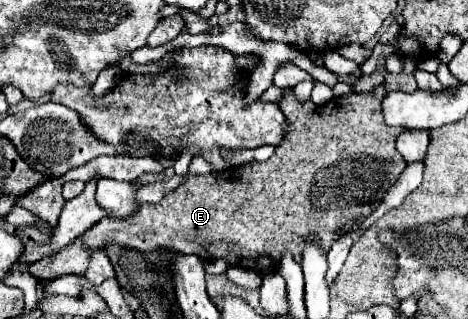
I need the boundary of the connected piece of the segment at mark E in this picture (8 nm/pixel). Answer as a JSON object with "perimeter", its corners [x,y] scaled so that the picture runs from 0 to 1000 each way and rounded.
{"perimeter":[[[605,285],[592,329],[600,329],[600,348],[618,386],[618,417],[575,505],[404,555],[378,592],[357,605],[344,636],[310,636],[293,655],[293,674],[276,674],[276,687],[216,687],[147,774],[79,824],[66,824],[58,850],[75,875],[96,887],[143,856],[177,862],[190,837],[190,787],[220,781],[229,755],[250,755],[254,768],[297,787],[357,774],[387,793],[412,793],[438,818],[476,806],[489,831],[541,843],[549,856],[588,850],[605,787],[622,787],[630,818],[643,818],[643,774],[660,730],[682,737],[694,787],[703,787],[716,743],[724,743],[733,724],[746,724],[750,712],[759,712],[763,693],[801,661],[827,580],[840,580],[870,524],[870,511],[844,467],[844,436],[861,411],[861,398],[831,398],[818,379],[814,310],[797,304],[793,292],[724,298],[694,329],[673,329],[669,317],[643,323],[626,285]]]}

